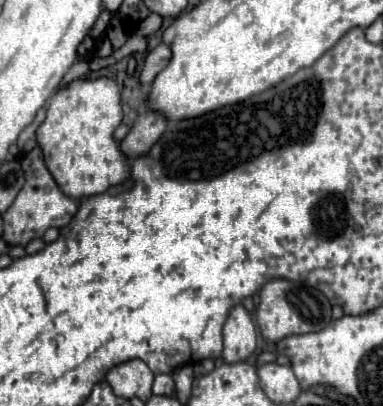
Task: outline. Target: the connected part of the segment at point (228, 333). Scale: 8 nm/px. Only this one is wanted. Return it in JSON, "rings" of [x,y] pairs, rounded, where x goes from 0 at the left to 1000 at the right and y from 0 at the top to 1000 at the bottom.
{"rings":[[[616,751],[585,796],[585,894],[642,889],[668,860],[668,805],[632,751]]]}

